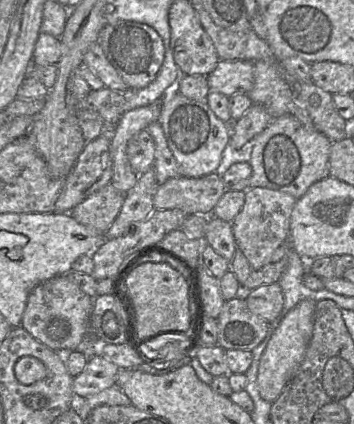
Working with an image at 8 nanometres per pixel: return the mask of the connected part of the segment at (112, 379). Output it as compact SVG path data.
M101 355L88 358L83 371L73 378L72 390L75 396L87 398L116 383L120 368Z

